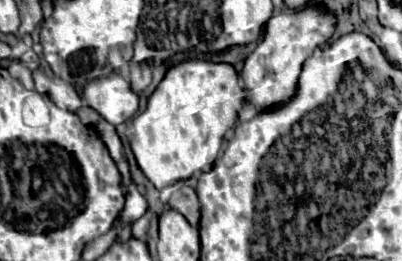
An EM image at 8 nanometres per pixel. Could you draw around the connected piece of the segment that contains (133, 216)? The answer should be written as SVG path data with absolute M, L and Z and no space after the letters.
M130 181L130 185L126 187L126 205L122 211L122 225L134 223L138 217L142 217L148 209L148 203L144 199L144 195L136 189L134 181Z

